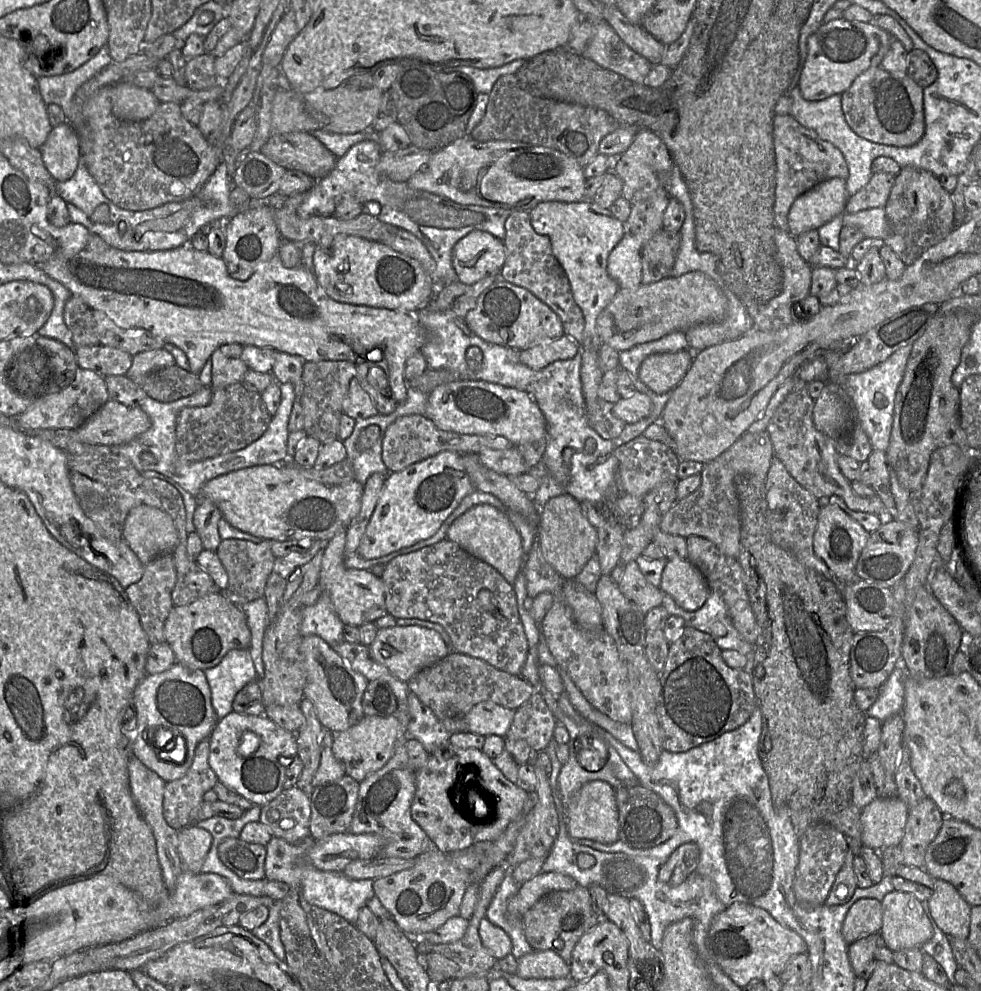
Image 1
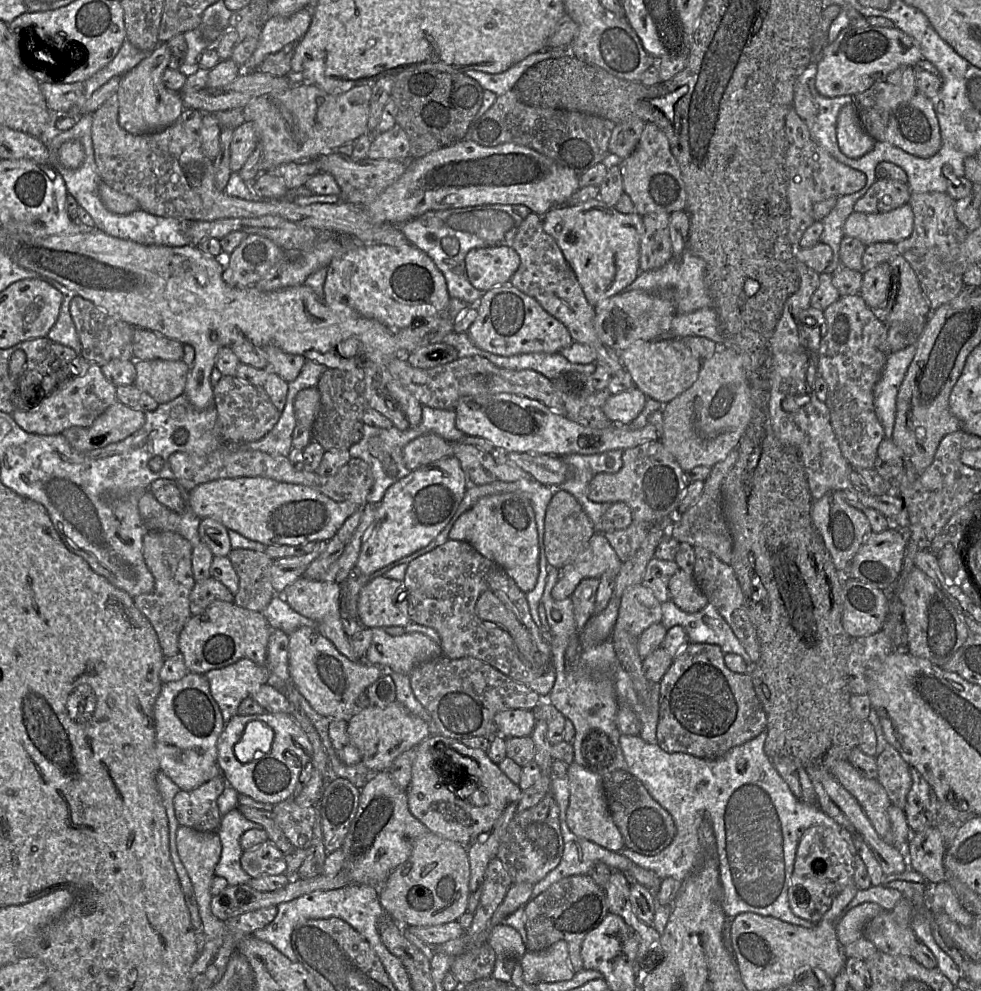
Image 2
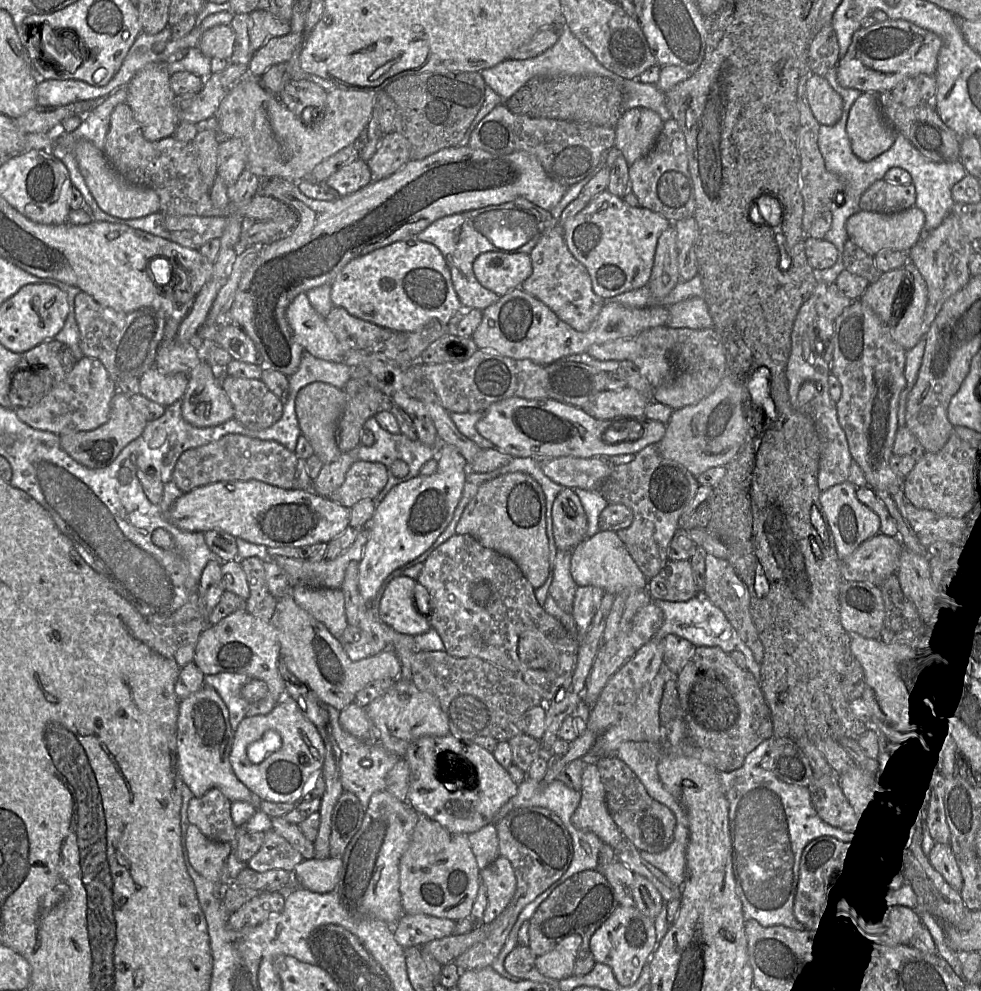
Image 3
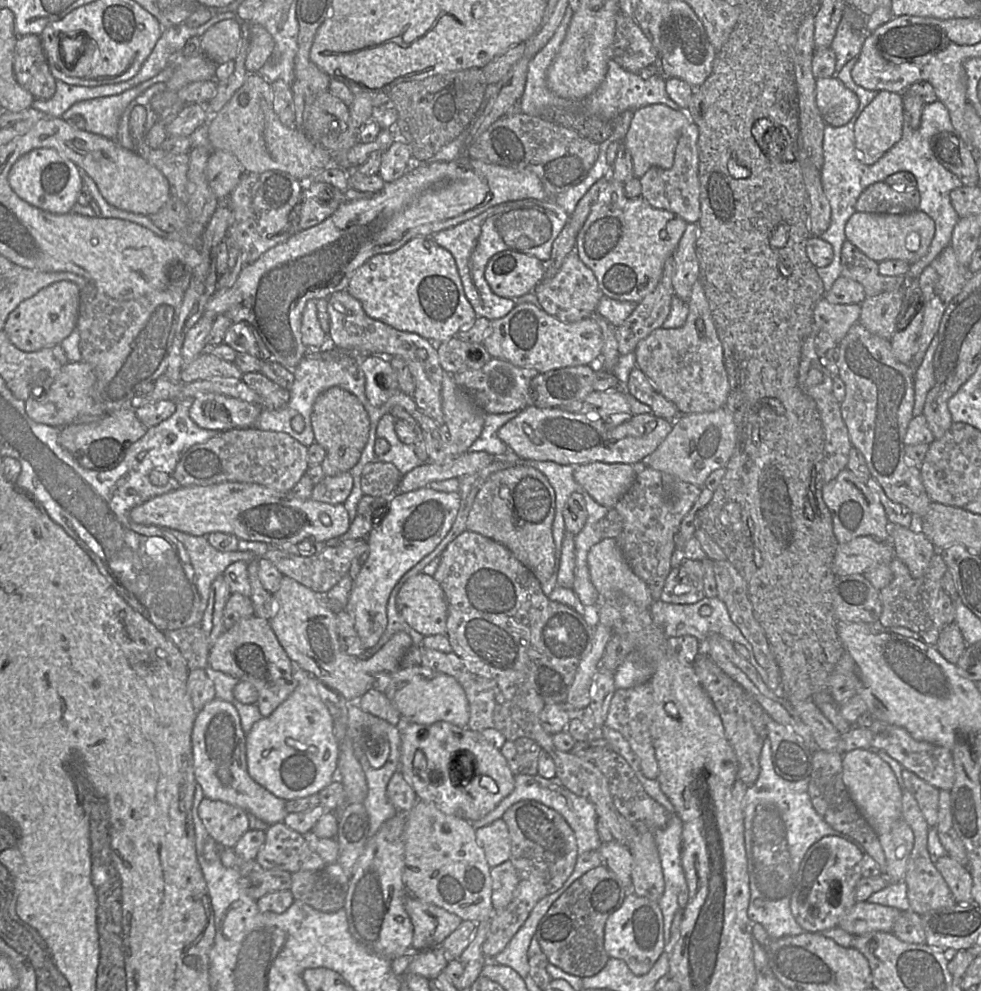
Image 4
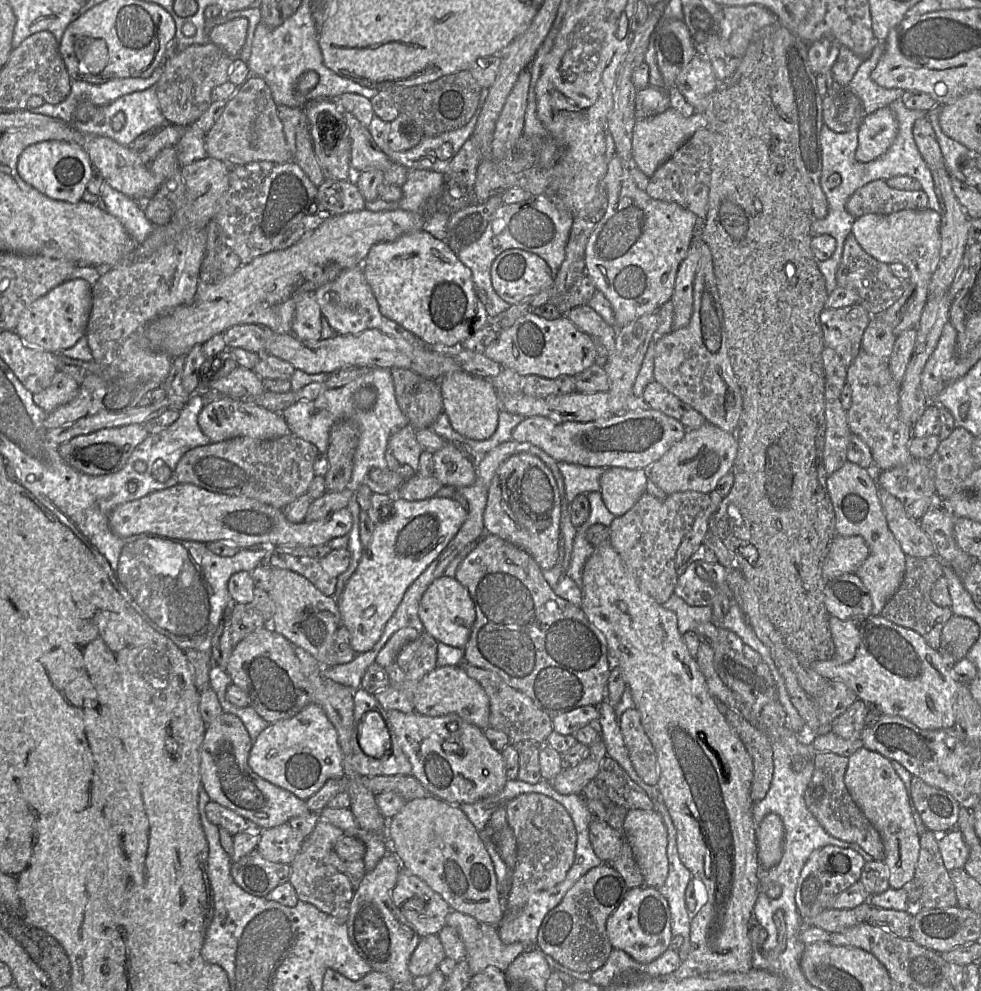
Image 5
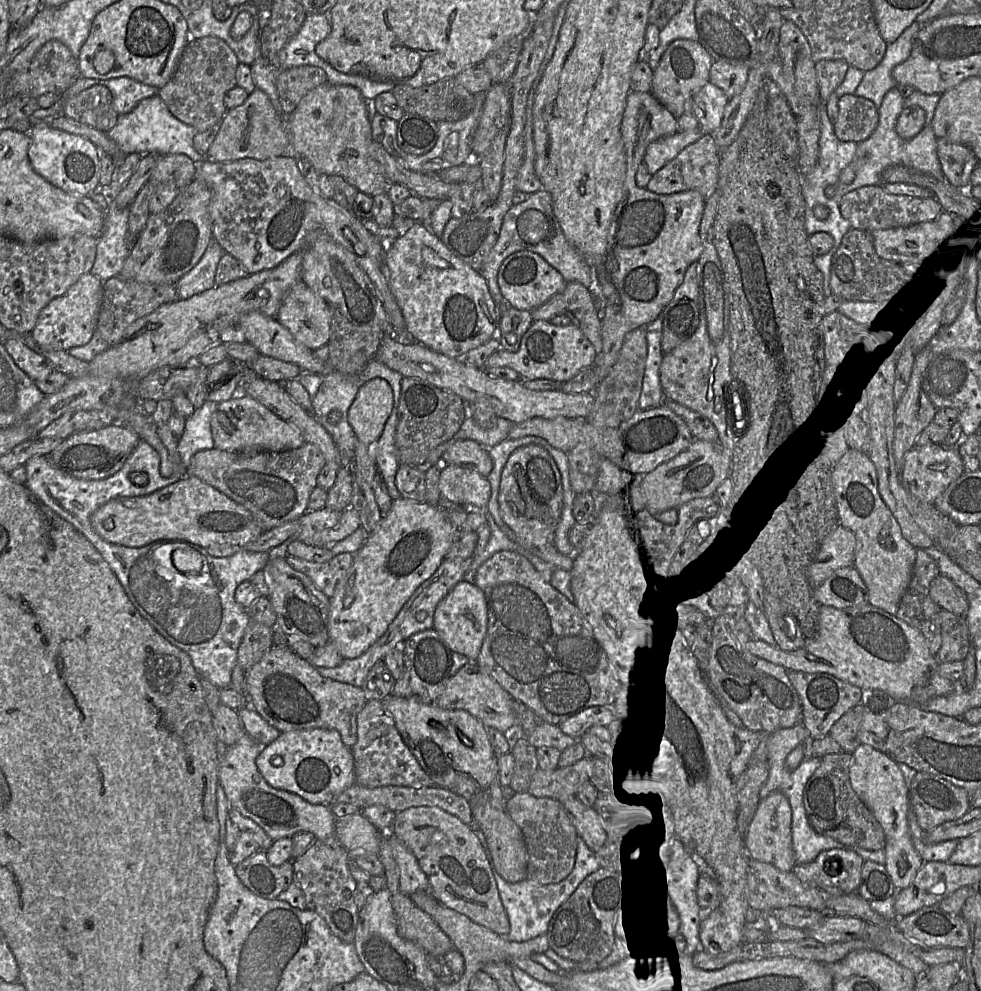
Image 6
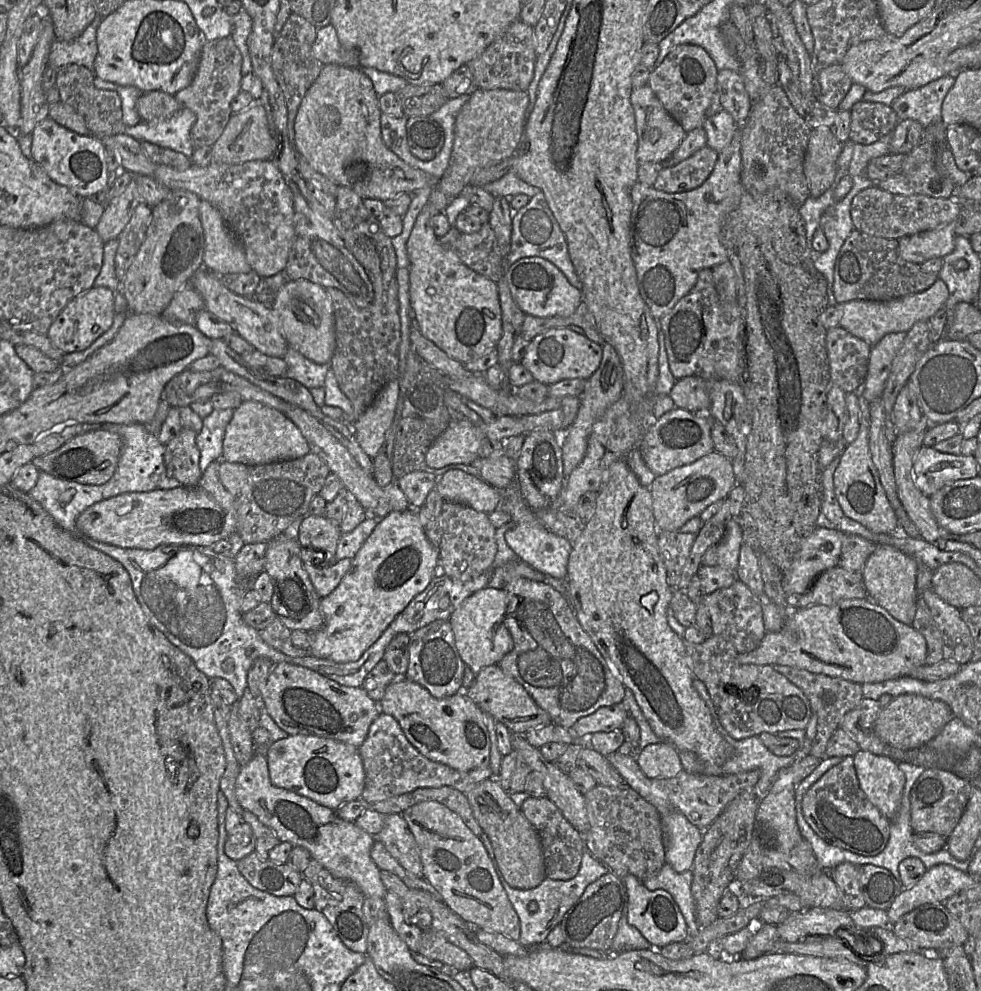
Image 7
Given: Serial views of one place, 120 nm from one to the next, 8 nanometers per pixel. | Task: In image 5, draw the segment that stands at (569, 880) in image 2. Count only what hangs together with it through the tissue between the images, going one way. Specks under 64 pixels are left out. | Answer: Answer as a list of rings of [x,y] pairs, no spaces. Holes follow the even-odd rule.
[[[603,863],[592,868],[574,884],[560,904],[545,916],[538,931],[536,948],[571,970],[595,972],[606,963],[613,950],[606,923],[628,890],[622,876],[611,865]]]

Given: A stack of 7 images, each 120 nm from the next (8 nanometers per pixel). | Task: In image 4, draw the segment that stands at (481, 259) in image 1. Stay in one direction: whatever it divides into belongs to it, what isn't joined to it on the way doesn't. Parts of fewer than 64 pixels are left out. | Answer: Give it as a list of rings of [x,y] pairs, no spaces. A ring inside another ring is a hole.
[[[505,250],[491,257],[484,277],[494,294],[517,300],[546,277],[546,264],[534,256]]]

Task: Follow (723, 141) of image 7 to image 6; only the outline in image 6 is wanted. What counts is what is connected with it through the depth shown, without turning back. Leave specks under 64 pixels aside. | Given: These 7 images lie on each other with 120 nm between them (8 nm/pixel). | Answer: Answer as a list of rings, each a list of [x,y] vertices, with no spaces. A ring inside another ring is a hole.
[[[708,82],[692,97],[690,111],[697,118],[701,129],[714,133],[720,127],[728,99],[712,82]]]

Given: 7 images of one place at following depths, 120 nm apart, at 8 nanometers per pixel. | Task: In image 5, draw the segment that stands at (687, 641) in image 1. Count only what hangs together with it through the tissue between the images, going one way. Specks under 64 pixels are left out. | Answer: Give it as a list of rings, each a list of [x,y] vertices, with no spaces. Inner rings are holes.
[[[724,704],[721,710],[730,727],[745,745],[753,762],[751,798],[759,802],[767,794],[773,774],[773,751],[768,736]]]

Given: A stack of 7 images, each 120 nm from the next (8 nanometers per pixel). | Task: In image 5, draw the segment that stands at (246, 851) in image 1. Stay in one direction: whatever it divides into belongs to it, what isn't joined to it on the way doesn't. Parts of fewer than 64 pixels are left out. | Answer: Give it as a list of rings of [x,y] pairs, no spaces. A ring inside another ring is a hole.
[[[284,823],[262,830],[256,850],[270,862],[291,865],[304,841],[305,838],[298,831]]]

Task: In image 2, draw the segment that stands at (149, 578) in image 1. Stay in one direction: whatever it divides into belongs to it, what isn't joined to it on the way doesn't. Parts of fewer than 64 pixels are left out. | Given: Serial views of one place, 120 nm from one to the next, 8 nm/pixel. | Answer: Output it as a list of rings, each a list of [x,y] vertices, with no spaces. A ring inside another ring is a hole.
[[[149,531],[143,538],[143,558],[153,575],[154,588],[150,593],[133,597],[133,601],[155,630],[165,658],[179,653],[179,635],[192,616],[189,596],[196,582],[192,570],[192,549],[190,542],[177,532]]]

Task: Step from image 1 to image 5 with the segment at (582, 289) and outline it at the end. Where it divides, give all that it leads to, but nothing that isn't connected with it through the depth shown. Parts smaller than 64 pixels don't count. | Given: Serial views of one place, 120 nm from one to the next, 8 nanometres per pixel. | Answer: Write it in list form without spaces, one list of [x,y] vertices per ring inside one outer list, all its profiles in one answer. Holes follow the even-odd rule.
[[[617,155],[608,163],[604,188],[607,205],[587,242],[585,264],[586,274],[611,304],[615,317],[613,327],[618,331],[644,314],[657,312],[662,304],[672,298],[677,271],[703,219],[675,202],[654,199],[638,188],[630,174],[630,166]]]

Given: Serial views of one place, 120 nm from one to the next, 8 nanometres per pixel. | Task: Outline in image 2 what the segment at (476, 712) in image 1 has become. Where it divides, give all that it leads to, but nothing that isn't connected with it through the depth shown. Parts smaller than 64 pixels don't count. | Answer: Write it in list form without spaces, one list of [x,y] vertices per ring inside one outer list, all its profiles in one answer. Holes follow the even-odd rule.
[[[509,709],[497,713],[494,722],[504,738],[530,736],[536,725],[532,710]]]

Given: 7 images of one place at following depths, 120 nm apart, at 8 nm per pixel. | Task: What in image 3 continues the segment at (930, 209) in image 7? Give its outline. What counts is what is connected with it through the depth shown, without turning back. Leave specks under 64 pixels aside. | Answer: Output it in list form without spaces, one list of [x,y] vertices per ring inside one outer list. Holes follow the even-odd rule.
[[[884,179],[875,181],[860,198],[860,210],[897,213],[915,206],[916,191],[913,184],[902,185]]]

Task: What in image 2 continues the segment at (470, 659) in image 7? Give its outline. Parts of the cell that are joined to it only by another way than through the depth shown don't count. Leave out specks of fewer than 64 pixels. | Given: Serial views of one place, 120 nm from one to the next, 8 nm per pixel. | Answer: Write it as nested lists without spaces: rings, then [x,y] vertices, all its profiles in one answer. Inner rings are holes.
[[[377,576],[360,590],[357,617],[363,627],[405,627],[411,622],[407,616],[406,602],[396,602],[397,589],[402,581]]]

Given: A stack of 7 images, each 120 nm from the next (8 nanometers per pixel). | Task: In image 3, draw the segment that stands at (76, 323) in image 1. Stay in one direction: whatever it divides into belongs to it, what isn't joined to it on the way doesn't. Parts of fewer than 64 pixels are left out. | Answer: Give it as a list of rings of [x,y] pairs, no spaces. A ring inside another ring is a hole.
[[[80,292],[74,298],[74,316],[81,335],[83,355],[98,359],[115,384],[121,379],[140,378],[155,366],[167,323],[167,316],[162,310],[142,307],[131,312],[119,312],[100,305],[91,295]]]

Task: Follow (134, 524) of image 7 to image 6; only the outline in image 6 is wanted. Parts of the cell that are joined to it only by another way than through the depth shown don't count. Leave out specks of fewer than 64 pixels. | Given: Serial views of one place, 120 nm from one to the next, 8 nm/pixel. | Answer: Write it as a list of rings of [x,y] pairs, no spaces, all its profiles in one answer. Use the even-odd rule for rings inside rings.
[[[184,476],[179,481],[149,495],[112,499],[91,515],[91,525],[104,540],[127,547],[142,547],[154,542],[175,541],[204,548],[220,544],[243,548],[263,533],[250,511],[196,476]]]

